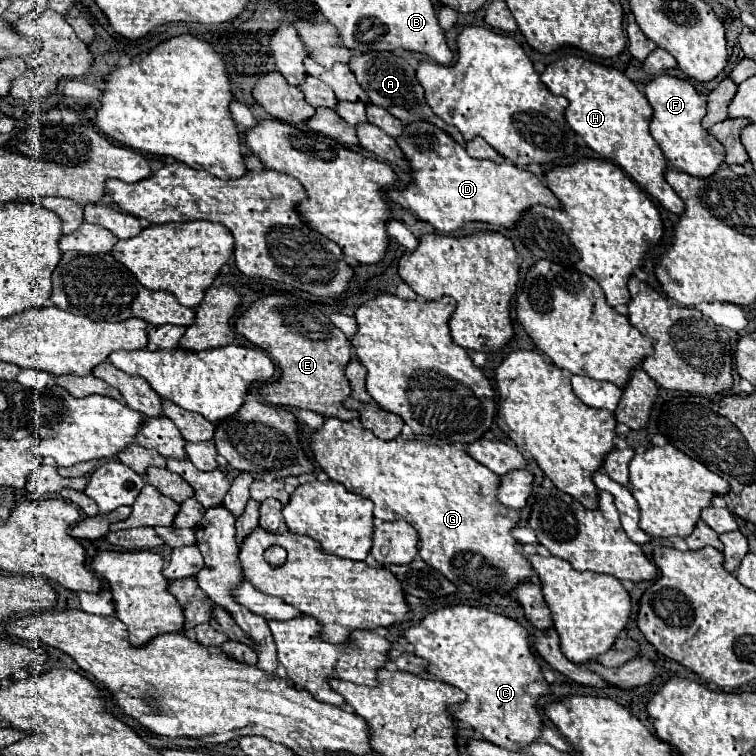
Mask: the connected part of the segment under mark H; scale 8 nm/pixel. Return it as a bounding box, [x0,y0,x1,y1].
[541,55,685,215]

